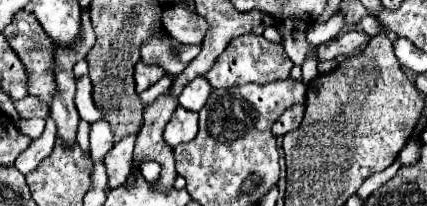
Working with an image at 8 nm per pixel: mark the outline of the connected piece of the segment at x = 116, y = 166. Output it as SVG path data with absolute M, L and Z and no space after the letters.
M127 136L105 154L103 164L109 176L109 186L107 186L109 190L127 182L127 176L131 174L133 168L133 144L135 144L135 136Z

